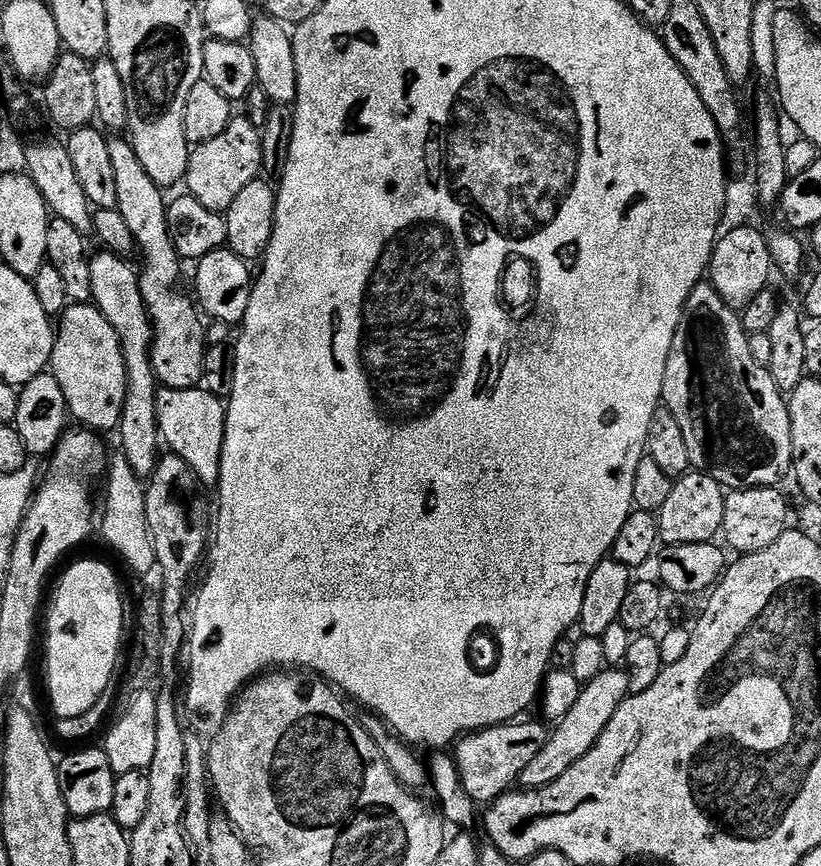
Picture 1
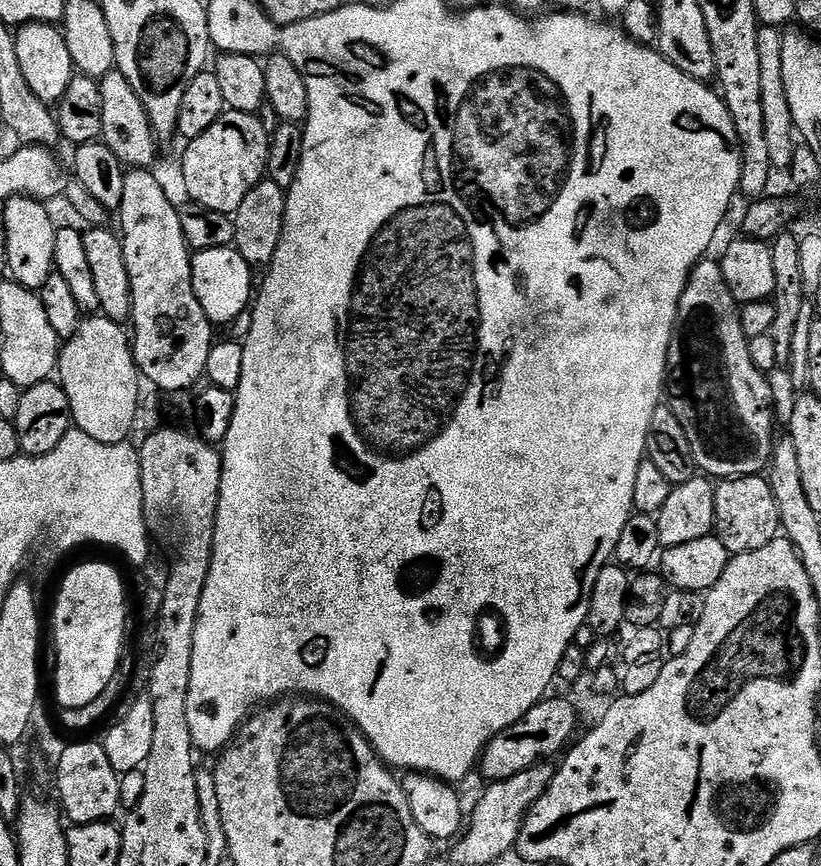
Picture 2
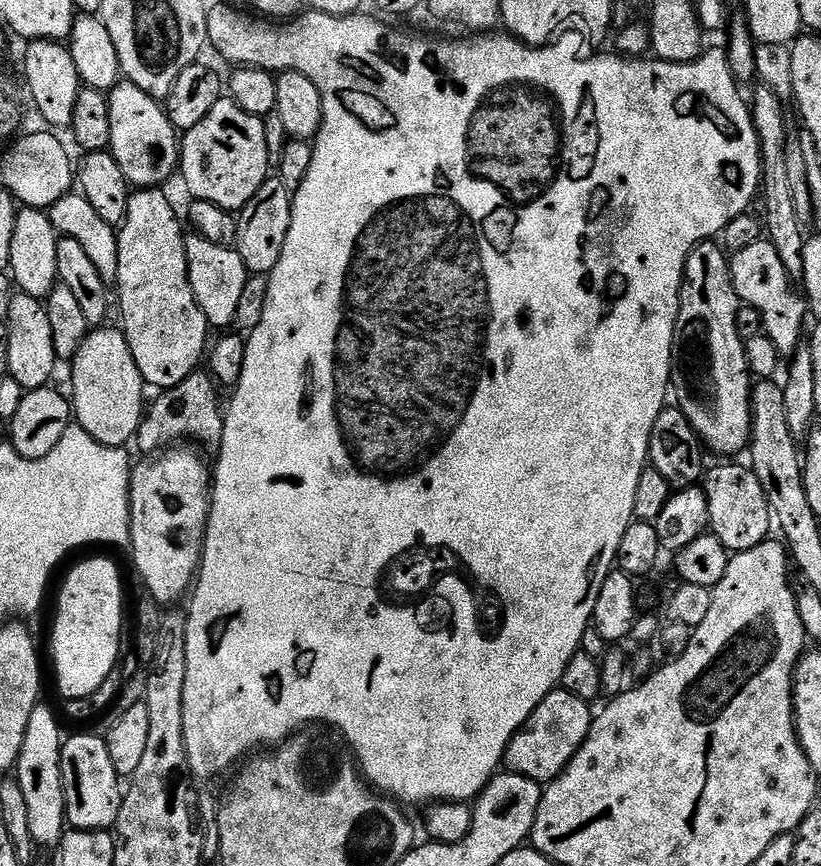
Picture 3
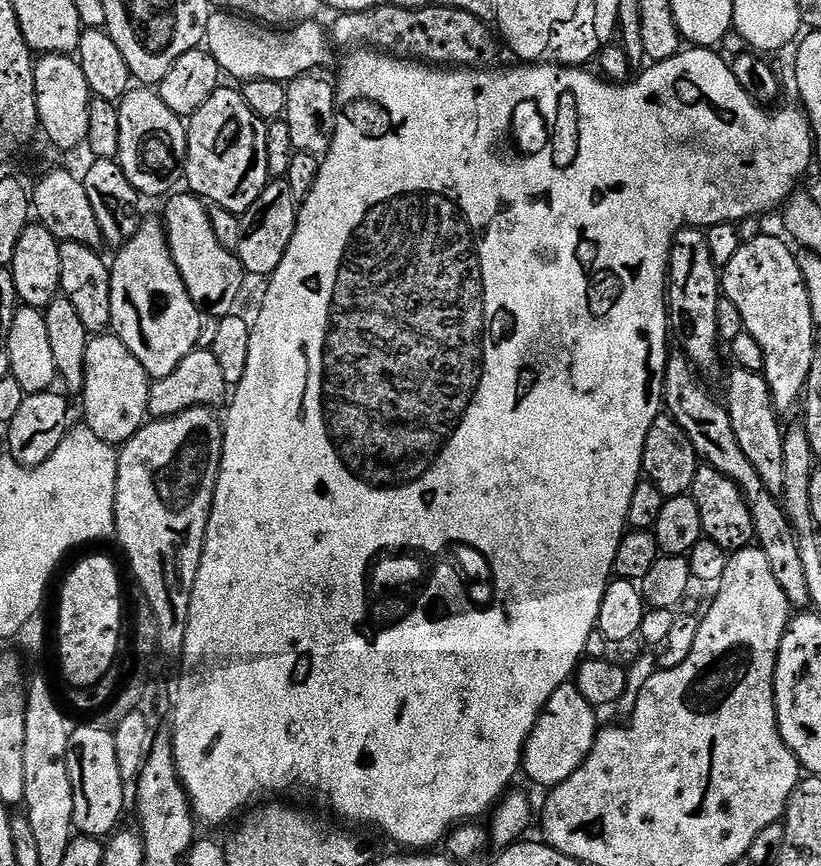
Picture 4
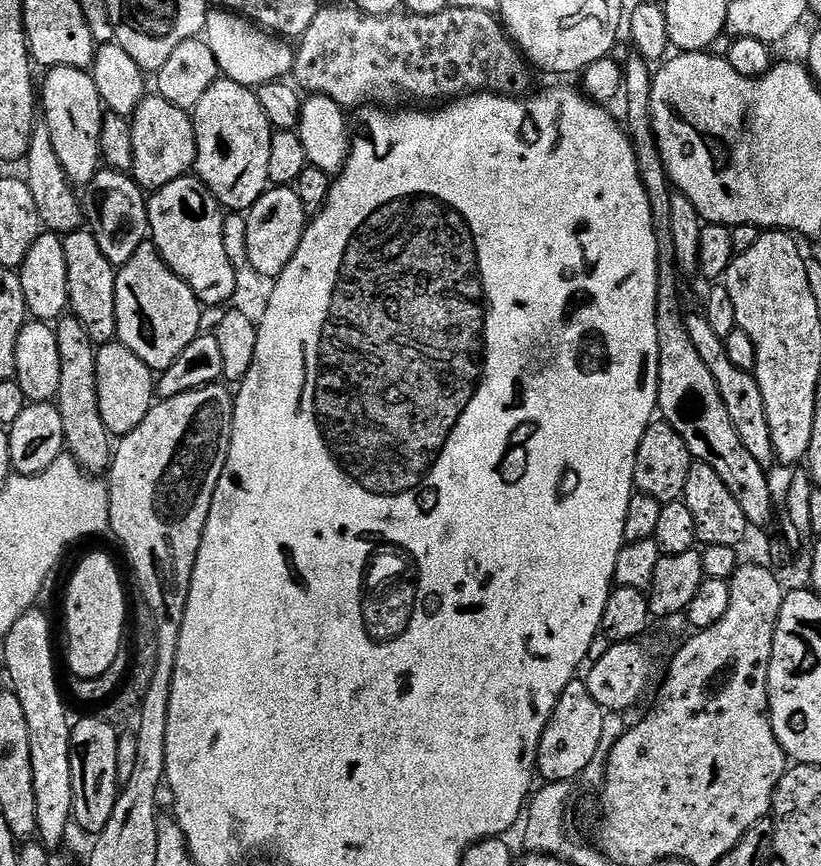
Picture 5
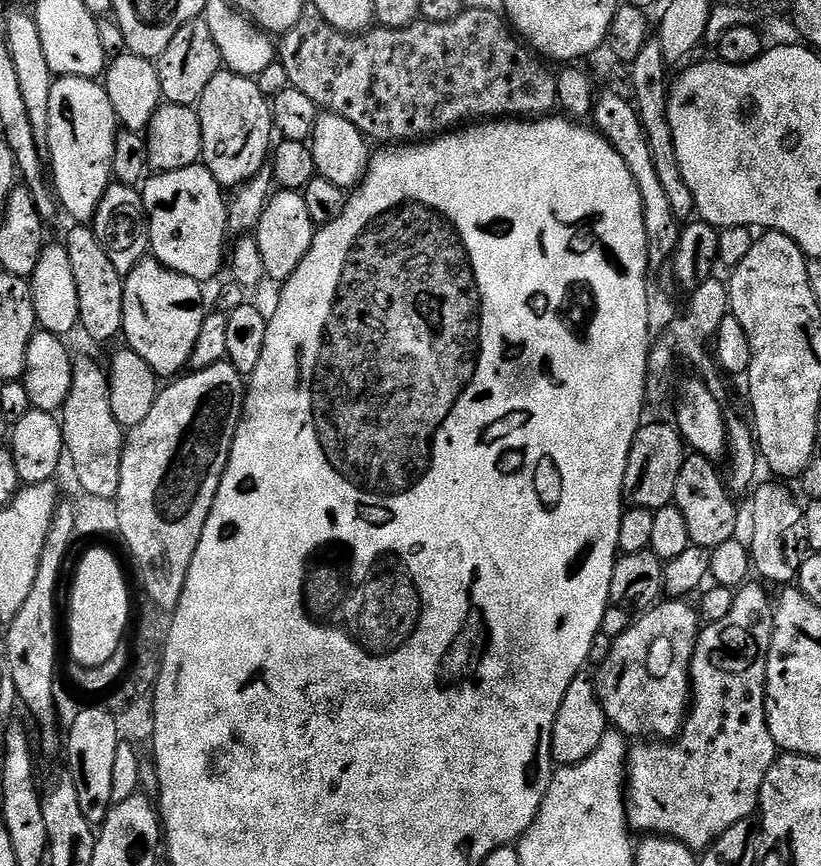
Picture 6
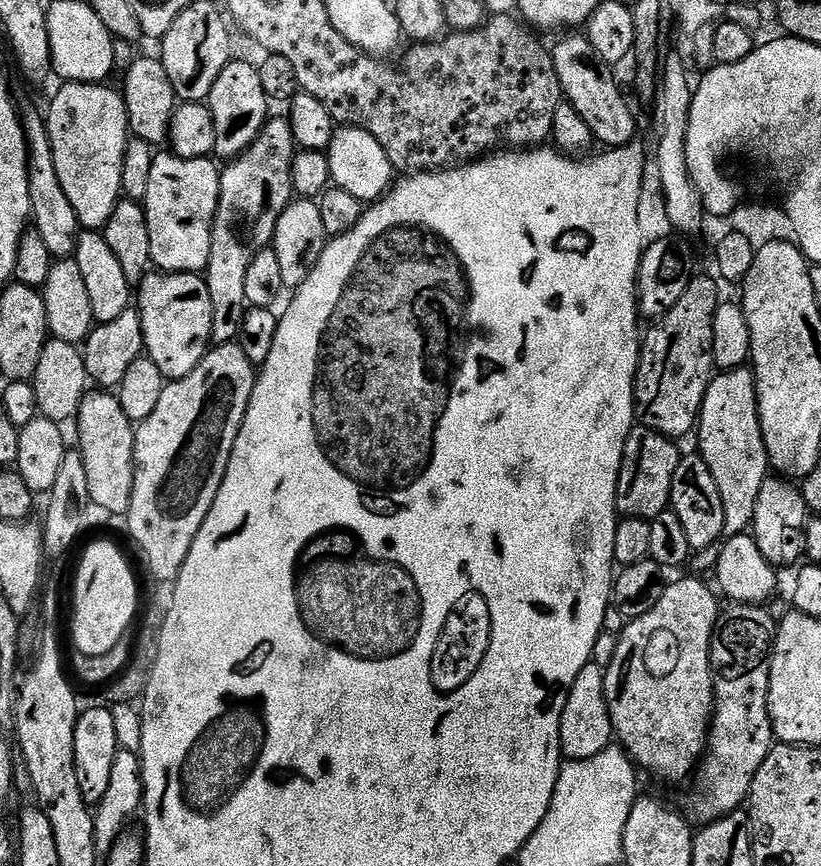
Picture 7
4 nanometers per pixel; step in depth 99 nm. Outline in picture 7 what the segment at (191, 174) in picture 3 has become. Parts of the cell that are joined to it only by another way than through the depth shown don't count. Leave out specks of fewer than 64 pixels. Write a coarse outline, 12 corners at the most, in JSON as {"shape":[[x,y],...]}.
{"shape":[[239,58],[218,74],[206,103],[215,155],[228,162],[270,116],[259,70]]}

